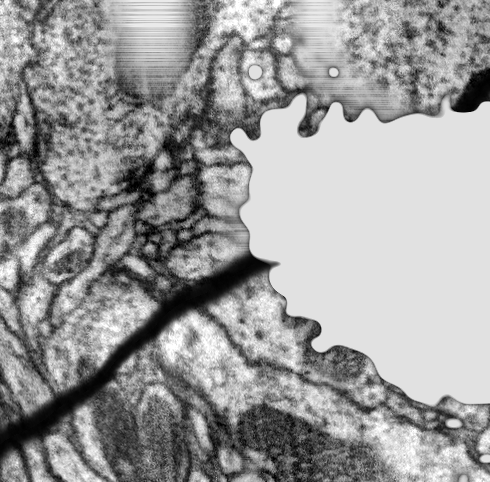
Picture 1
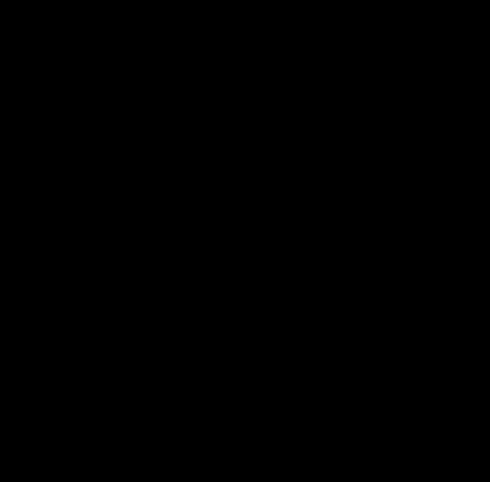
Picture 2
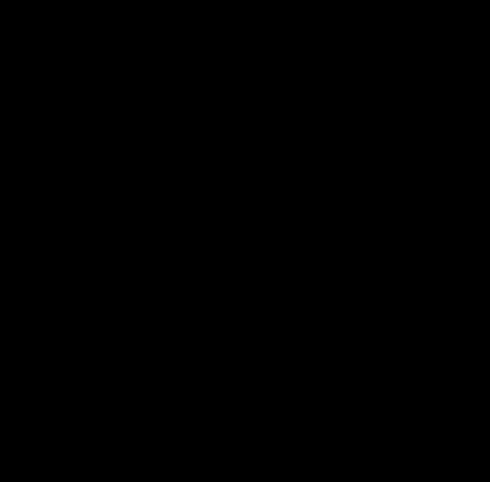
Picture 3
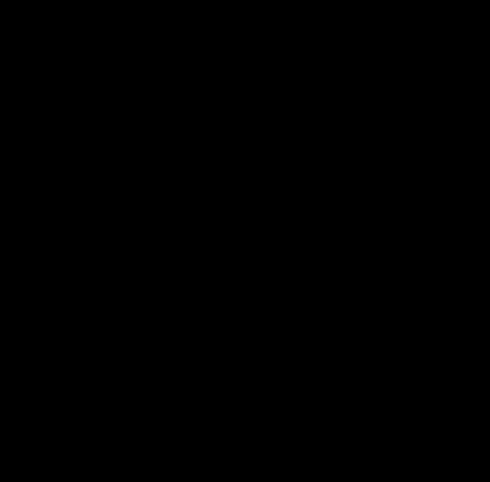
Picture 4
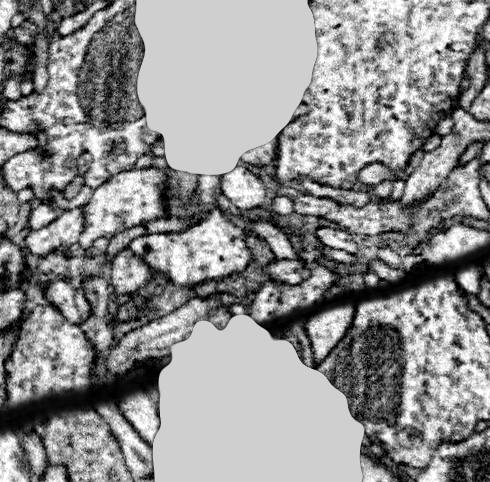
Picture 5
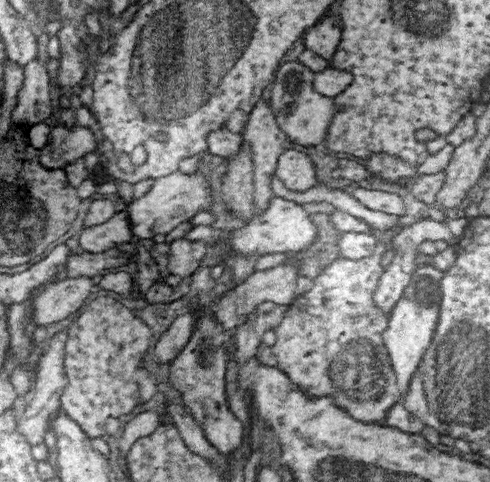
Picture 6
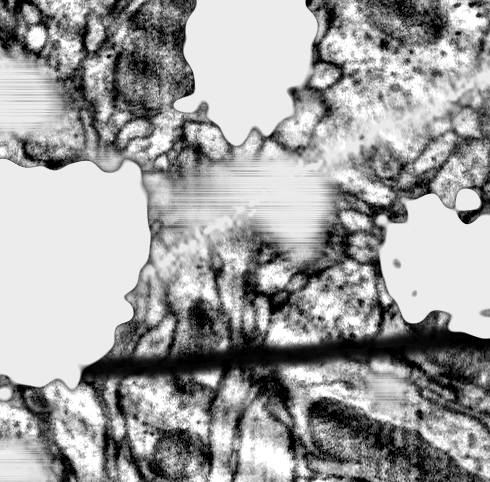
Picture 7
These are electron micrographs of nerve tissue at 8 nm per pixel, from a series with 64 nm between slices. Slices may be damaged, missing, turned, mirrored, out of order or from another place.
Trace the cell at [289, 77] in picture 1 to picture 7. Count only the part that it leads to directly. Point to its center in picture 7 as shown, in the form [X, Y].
[319, 77]

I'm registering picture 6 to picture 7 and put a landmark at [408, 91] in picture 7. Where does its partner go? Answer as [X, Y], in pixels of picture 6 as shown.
[420, 89]

